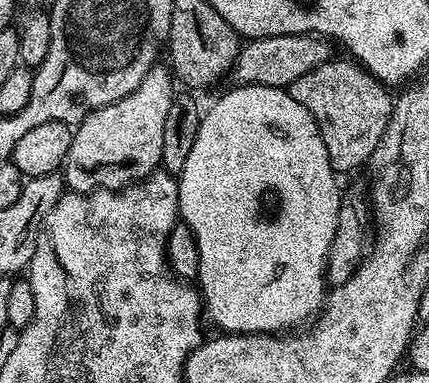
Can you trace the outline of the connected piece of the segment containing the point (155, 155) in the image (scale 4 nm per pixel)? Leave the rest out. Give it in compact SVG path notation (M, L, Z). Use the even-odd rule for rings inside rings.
M159 63L144 75L138 87L124 99L108 103L89 113L73 130L74 138L68 147L64 166L64 185L72 193L97 193L99 189L124 189L128 185L145 181L161 166L164 155L164 123L168 123L168 107L176 96L175 78L165 64Z

